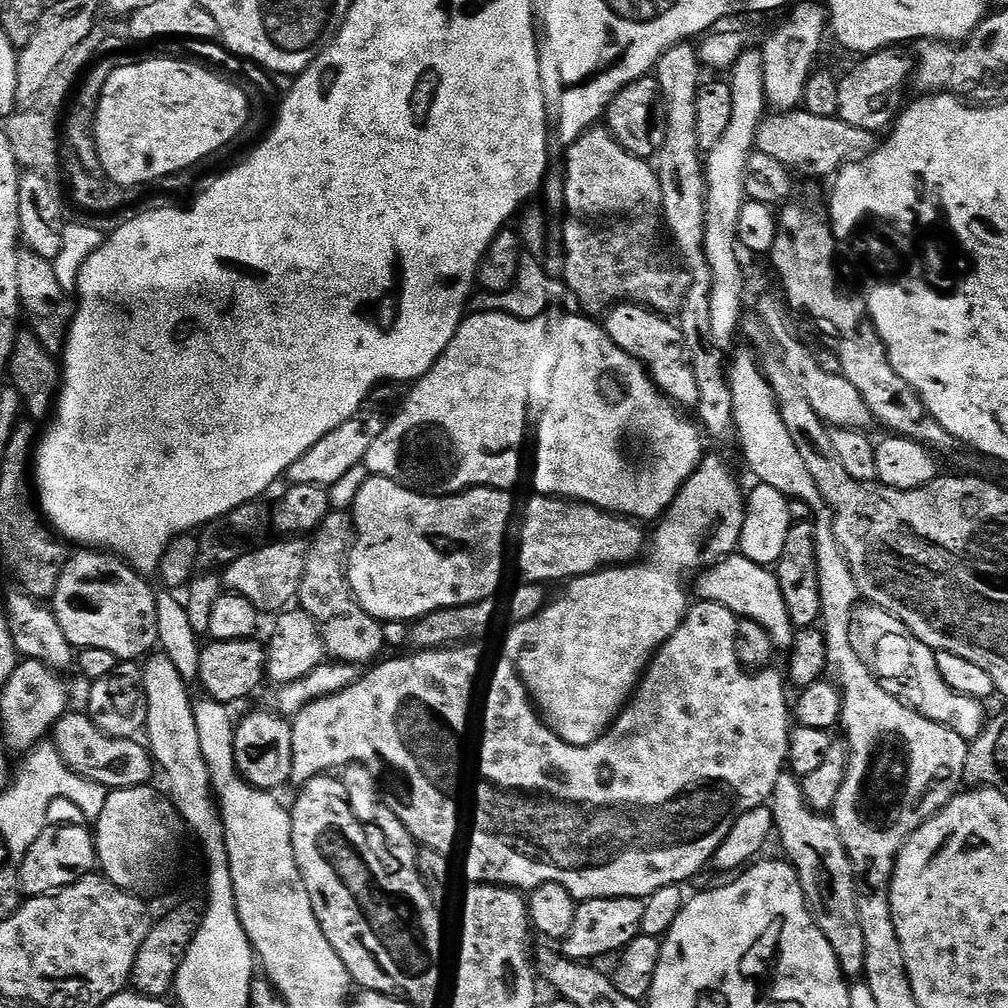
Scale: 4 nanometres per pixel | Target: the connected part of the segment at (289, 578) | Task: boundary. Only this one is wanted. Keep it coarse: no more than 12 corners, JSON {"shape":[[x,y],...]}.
{"shape":[[296,538],[249,550],[223,587],[258,610],[291,605],[304,566]]}

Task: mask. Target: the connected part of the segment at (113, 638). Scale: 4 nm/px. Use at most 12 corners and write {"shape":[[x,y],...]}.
{"shape":[[100,550],[64,560],[50,611],[73,649],[157,647],[154,592]]}

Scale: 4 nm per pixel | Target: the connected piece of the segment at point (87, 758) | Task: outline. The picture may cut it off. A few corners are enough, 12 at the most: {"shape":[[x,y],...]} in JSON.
{"shape":[[65,712],[50,740],[71,772],[101,789],[153,779],[143,743]]}

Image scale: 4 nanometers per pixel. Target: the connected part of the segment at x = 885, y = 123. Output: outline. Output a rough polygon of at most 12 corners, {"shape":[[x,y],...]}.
{"shape":[[865,55],[838,84],[838,119],[891,129],[913,61]]}

